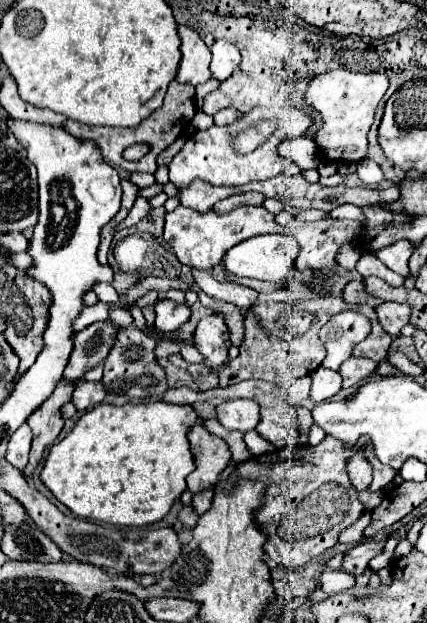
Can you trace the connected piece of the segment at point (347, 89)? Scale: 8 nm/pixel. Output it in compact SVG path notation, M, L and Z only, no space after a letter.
M330 70L314 76L304 92L304 102L322 116L322 128L314 134L320 152L336 164L354 164L366 158L366 134L374 120L374 110L388 88L386 74L356 74L350 70Z

